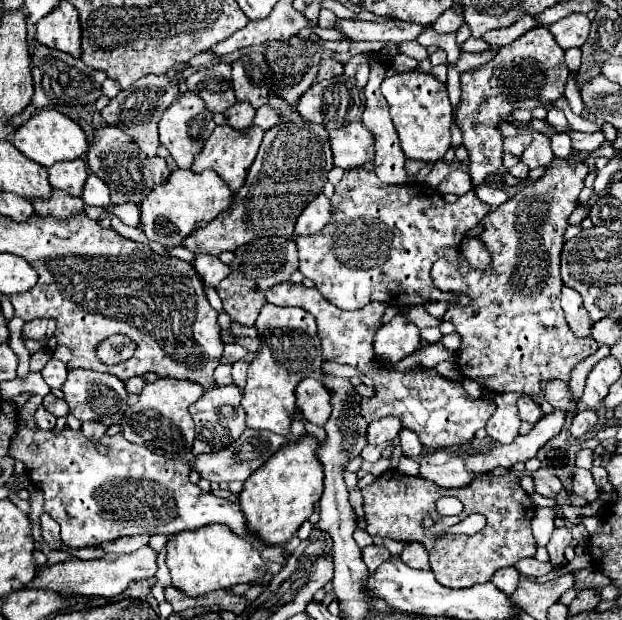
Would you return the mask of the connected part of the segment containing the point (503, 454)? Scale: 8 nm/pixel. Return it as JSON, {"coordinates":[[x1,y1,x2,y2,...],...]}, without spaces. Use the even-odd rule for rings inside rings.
{"coordinates":[[555,410,553,414,545,414,529,434,525,436,517,436,511,444,503,446,499,442,493,442,489,436,487,438,475,438,475,440,469,440,467,444,459,446,459,448,443,448,443,450,431,450,427,452,427,456,421,458,421,472,419,476,425,478,425,480,431,480,443,488,459,488,459,486,465,486,467,482,471,482,471,478,475,474,485,474,487,470,491,468,497,468,497,466,503,466,503,468,511,468,513,464,517,462,525,462,529,458,533,458,537,454,537,450,549,442,555,434,559,434,559,430,563,428,563,422,565,422,565,412,561,410]]}

